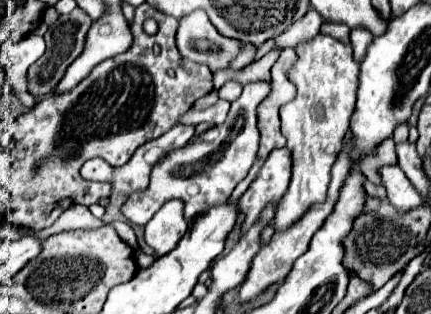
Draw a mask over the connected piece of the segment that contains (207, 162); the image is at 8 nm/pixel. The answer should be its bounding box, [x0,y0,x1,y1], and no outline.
[122,79,272,225]

